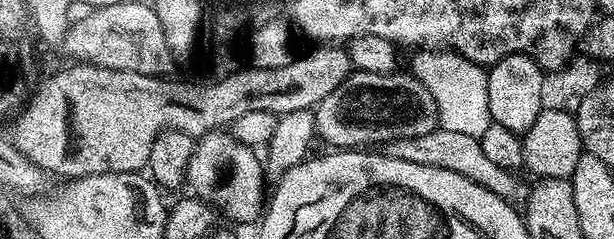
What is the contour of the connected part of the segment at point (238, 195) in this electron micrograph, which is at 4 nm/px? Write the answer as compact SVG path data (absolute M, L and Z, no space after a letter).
M227 129L211 130L196 142L190 156L186 186L195 197L236 222L255 223L266 202L266 170L253 147L242 144Z

